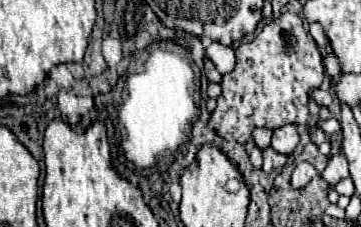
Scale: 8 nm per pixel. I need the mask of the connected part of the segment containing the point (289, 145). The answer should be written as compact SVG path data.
M287 124L287 126L281 126L281 128L273 130L271 146L273 146L275 152L289 156L295 150L297 142L299 142L299 134L297 134L297 126L295 124Z

